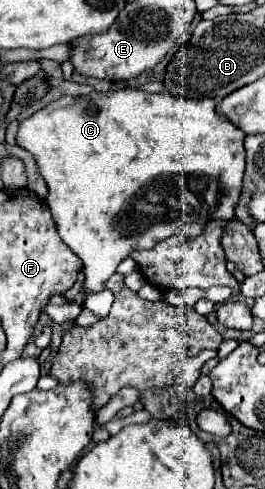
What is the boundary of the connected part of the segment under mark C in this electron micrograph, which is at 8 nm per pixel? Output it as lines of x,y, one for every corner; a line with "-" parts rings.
119,89
119,91
107,91
107,93
99,93
93,91
91,95
83,95
83,97
61,97
59,101
49,103
47,107
43,107
41,111
37,111
35,115
31,115
29,119
25,119
19,125
19,133
17,133
17,141
23,149
31,151
37,159
39,165
39,173
43,175
47,187
49,187
49,207
57,225
57,231
61,235
61,239
71,247
71,251
83,261
83,273
85,273
85,281
83,281
83,295
89,297
93,293
101,293
105,289
105,281
117,271
117,265
135,249
151,249
155,247
155,243
175,235
185,223
207,223
213,219
231,219
233,209
241,197
241,189
243,189
243,171
245,171
245,147
243,147
243,139
245,133
241,133
241,129
237,129
237,125
233,125
233,121
221,117
221,113
217,113
217,105
214,99
210,97
185,98
173,97
171,93
145,93
141,89

